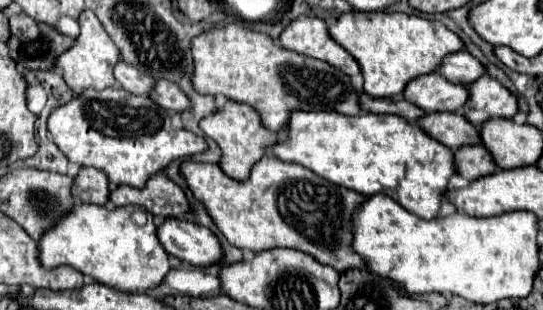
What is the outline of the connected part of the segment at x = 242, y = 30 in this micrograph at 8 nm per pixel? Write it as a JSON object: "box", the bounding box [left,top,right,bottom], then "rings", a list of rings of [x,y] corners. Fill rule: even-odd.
{"box":[191,24,361,132],"rings":[[[243,24],[213,28],[193,38],[191,50],[195,60],[195,90],[211,96],[223,94],[229,100],[253,106],[261,114],[263,124],[273,132],[287,130],[289,116],[295,110],[335,110],[347,116],[361,114],[359,92],[351,84],[351,76],[327,62],[291,52],[275,44],[271,36],[249,30]]]}

